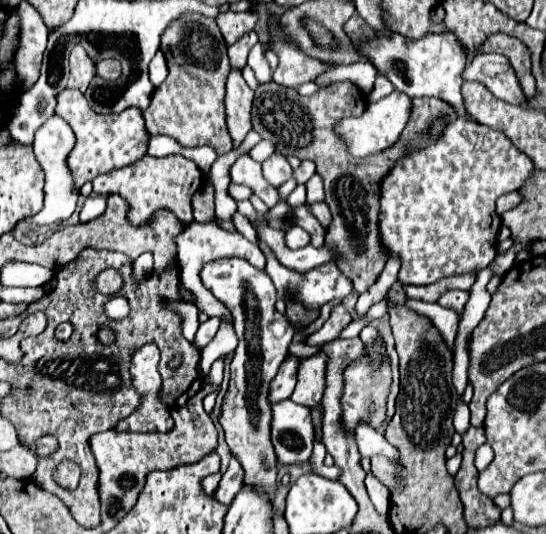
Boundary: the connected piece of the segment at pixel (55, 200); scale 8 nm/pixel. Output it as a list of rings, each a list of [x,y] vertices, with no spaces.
[[[52,115],[38,131],[36,131],[36,139],[34,139],[34,155],[38,159],[38,163],[42,165],[44,173],[46,173],[46,201],[44,201],[44,209],[40,213],[36,213],[34,217],[28,217],[26,221],[30,223],[54,223],[52,219],[54,217],[70,217],[76,209],[76,203],[78,203],[78,197],[80,197],[80,191],[74,187],[74,177],[72,177],[72,171],[66,163],[68,159],[68,153],[72,151],[72,145],[74,145],[74,133],[70,129],[70,125]]]

